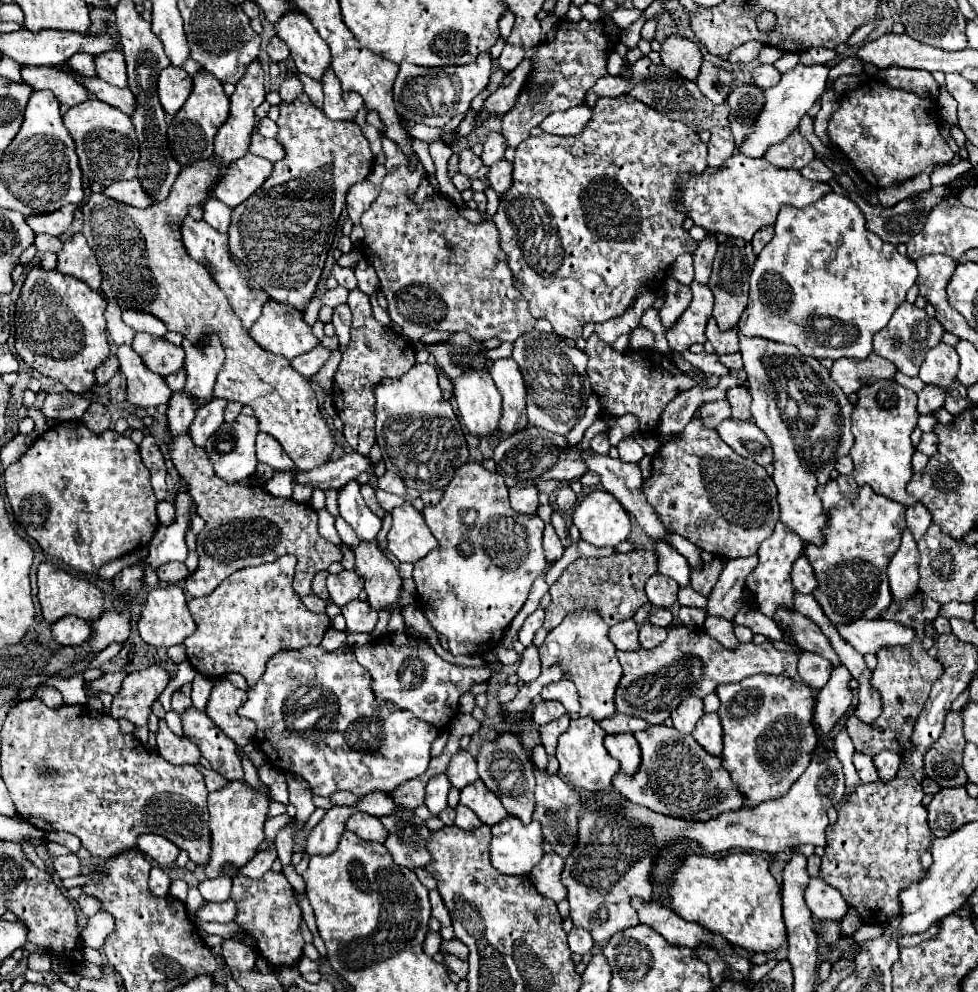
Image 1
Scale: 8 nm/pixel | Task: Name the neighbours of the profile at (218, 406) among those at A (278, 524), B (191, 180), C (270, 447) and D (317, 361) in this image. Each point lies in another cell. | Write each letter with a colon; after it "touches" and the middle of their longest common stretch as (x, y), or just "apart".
A: touches (193, 442)
B: touches (220, 398)
C: apart
D: apart

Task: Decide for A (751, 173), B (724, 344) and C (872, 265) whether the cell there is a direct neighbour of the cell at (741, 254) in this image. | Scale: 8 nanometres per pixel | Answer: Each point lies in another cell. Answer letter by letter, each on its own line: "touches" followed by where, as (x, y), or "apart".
A: touches (740, 238)
B: touches (720, 328)
C: touches (748, 291)

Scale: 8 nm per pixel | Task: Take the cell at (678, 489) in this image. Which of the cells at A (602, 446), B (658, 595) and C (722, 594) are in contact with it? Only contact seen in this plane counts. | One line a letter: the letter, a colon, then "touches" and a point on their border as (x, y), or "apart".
A: apart
B: apart
C: touches (742, 557)

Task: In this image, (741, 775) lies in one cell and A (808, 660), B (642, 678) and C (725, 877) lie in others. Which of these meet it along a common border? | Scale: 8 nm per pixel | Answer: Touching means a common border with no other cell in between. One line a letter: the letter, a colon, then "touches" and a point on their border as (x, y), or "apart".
A: touches (806, 683)
B: touches (756, 674)
C: apart

